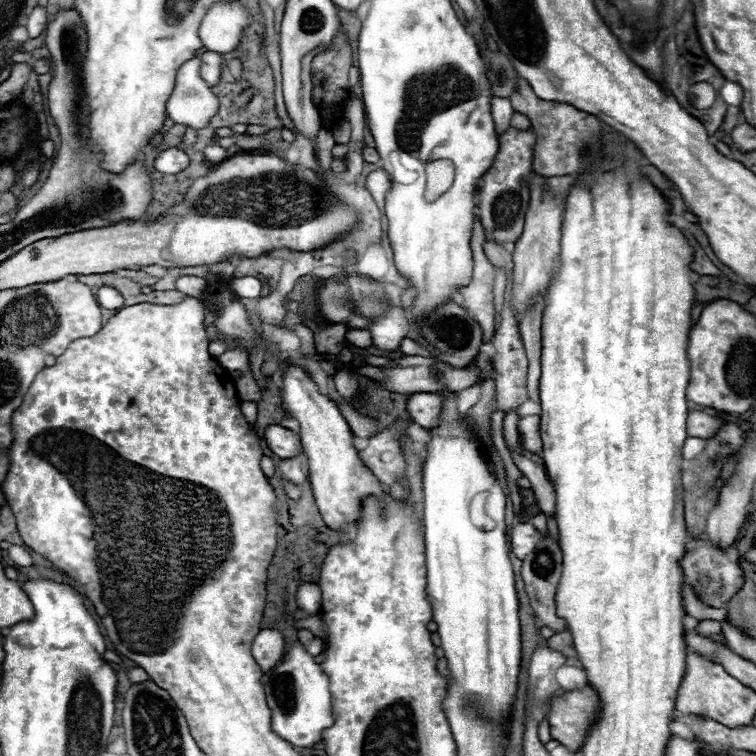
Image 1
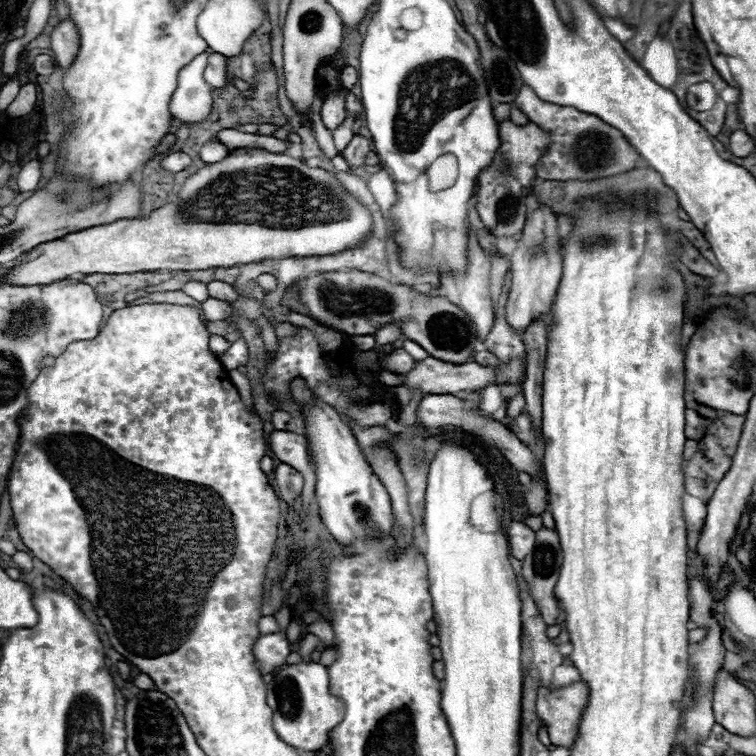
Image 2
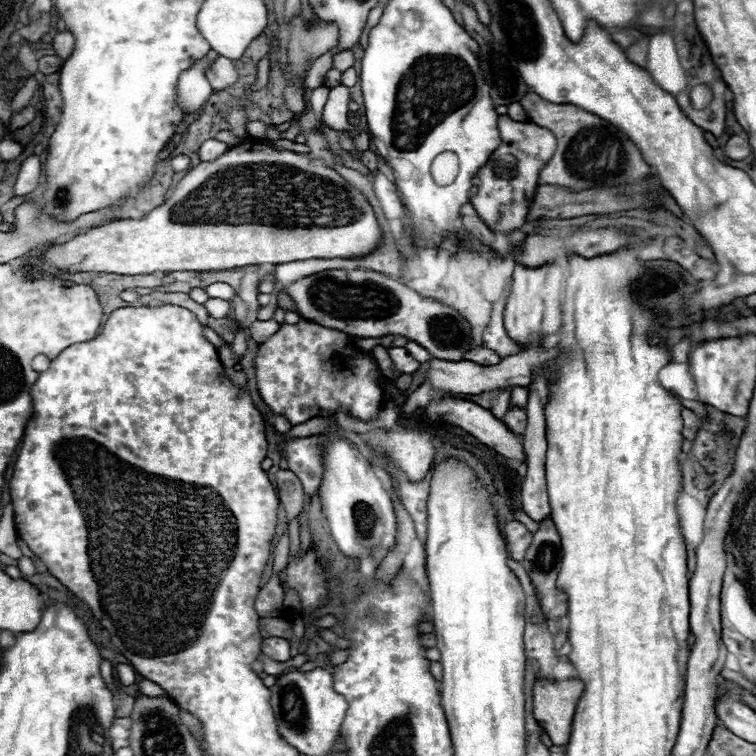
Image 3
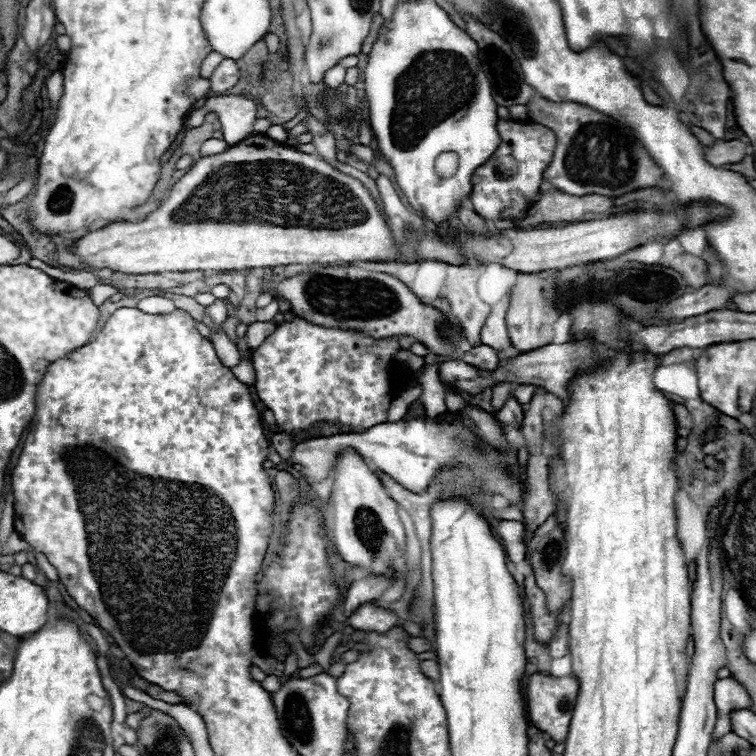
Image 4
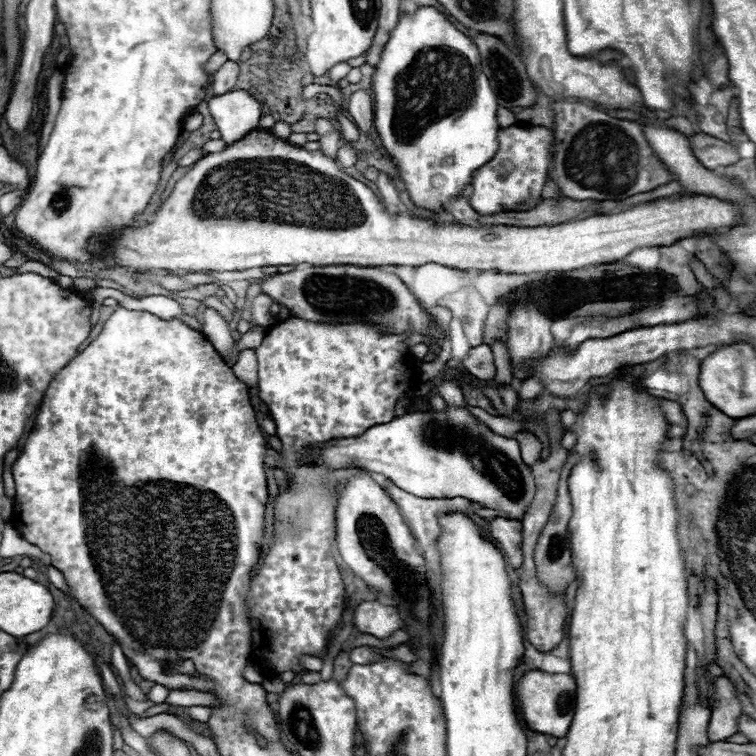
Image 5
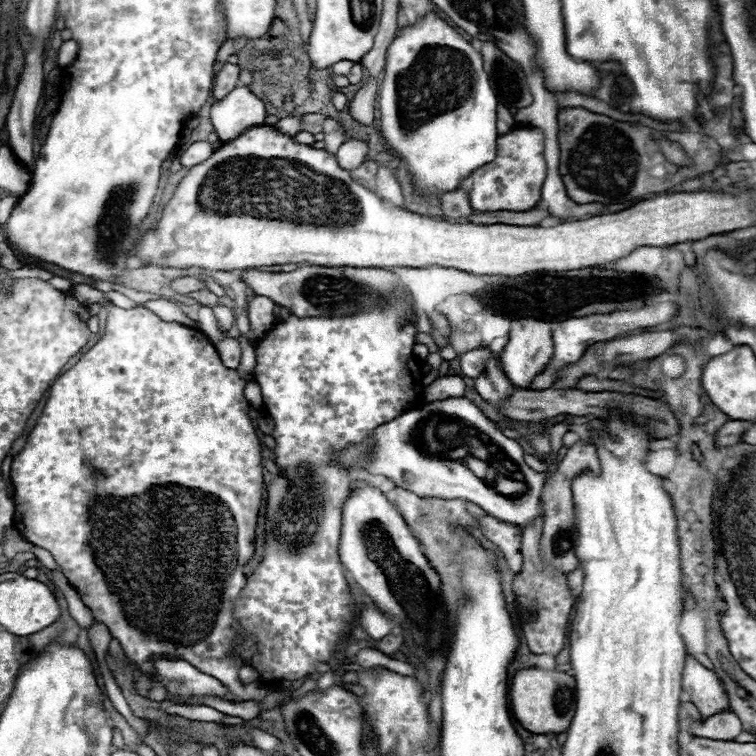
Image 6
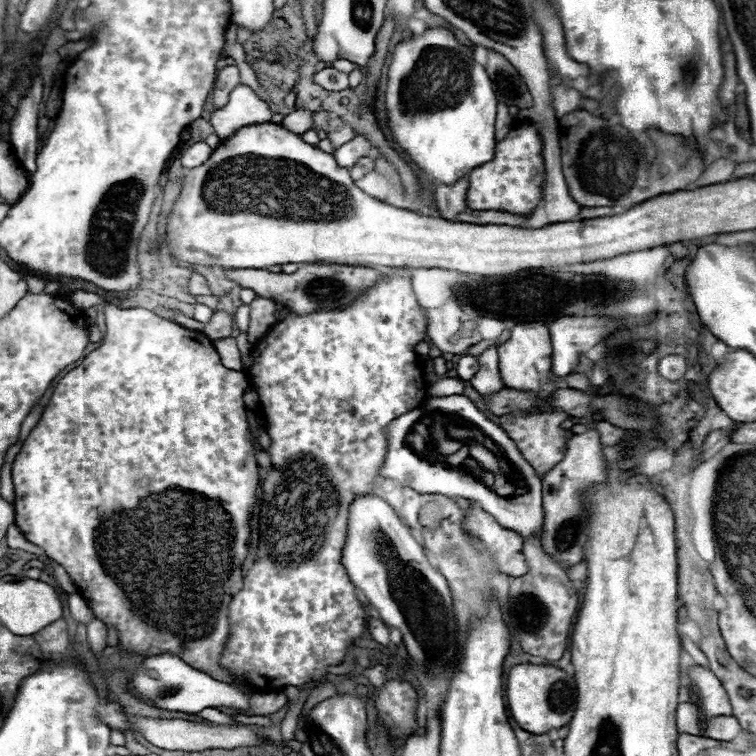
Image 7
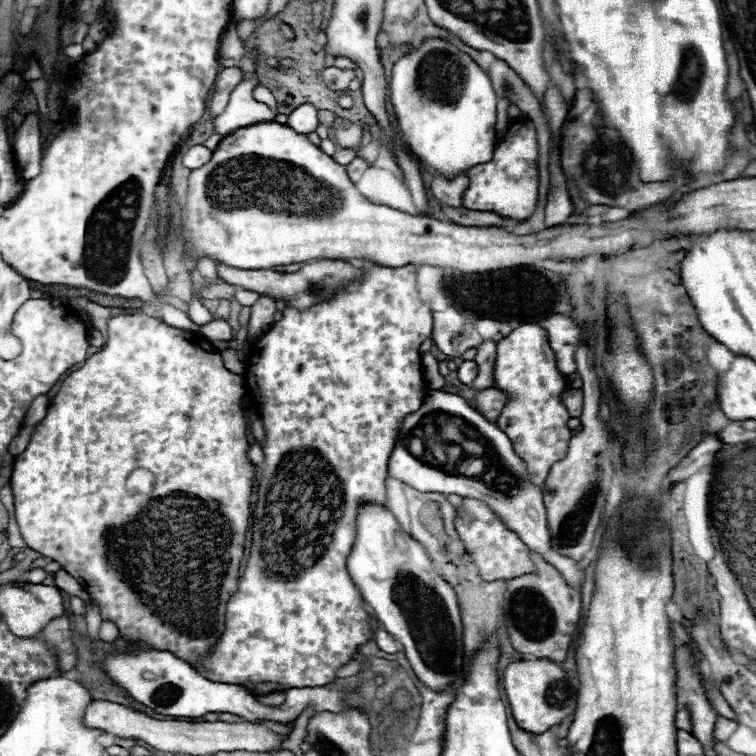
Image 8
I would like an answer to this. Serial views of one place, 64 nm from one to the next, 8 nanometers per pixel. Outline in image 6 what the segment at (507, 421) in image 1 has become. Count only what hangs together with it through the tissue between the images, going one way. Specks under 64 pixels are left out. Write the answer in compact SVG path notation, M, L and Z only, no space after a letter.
M662 302L658 306L648 306L648 308L638 308L638 310L628 310L628 312L614 312L614 314L606 314L606 316L588 316L588 318L568 318L562 322L560 330L554 330L552 332L552 340L554 340L554 356L552 356L552 362L550 362L550 368L542 374L538 374L532 384L528 386L528 390L546 390L552 386L554 382L554 374L556 370L576 362L582 352L586 350L588 344L594 344L594 342L604 342L604 340L610 340L610 338L616 338L618 334L626 334L630 330L638 330L638 328L650 328L650 326L658 326L658 324L666 324L670 322L674 316L676 316L676 304L672 302Z

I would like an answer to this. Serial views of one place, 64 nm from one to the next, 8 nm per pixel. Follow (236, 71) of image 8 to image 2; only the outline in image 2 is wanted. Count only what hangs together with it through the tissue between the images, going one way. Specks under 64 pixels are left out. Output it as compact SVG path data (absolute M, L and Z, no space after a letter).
M212 52L208 56L208 66L204 70L204 78L212 88L222 88L226 84L228 70L226 70L226 58L222 54Z

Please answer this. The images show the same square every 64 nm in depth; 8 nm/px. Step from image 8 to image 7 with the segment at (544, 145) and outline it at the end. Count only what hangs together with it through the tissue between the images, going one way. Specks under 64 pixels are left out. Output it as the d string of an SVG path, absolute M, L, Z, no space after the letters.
M488 50L486 72L492 80L498 102L504 102L506 106L518 106L520 110L532 106L534 100L522 76L518 74L518 70L514 70L514 66L510 66L510 62L506 62L506 58L502 58L502 54Z

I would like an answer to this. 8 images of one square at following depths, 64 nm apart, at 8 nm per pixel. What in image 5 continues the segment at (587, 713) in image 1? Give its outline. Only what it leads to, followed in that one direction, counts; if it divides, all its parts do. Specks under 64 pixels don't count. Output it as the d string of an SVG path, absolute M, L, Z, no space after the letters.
M532 670L520 678L516 686L516 700L530 730L562 738L570 728L576 708L576 680L570 674L548 674L542 670Z

